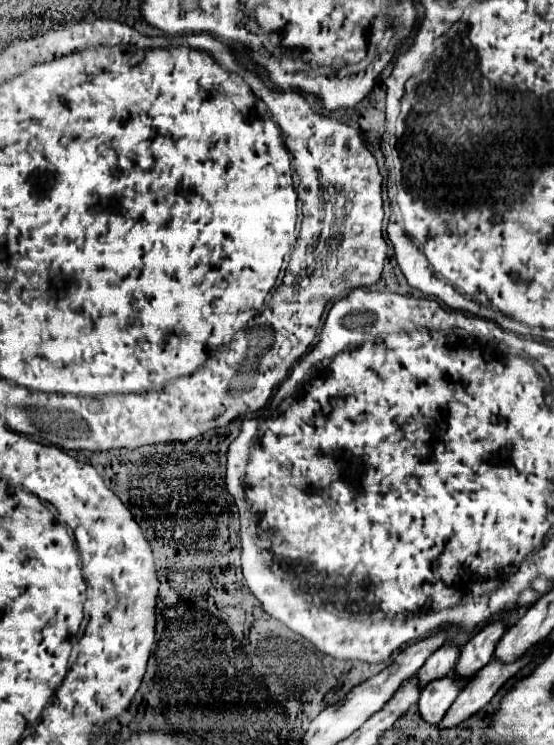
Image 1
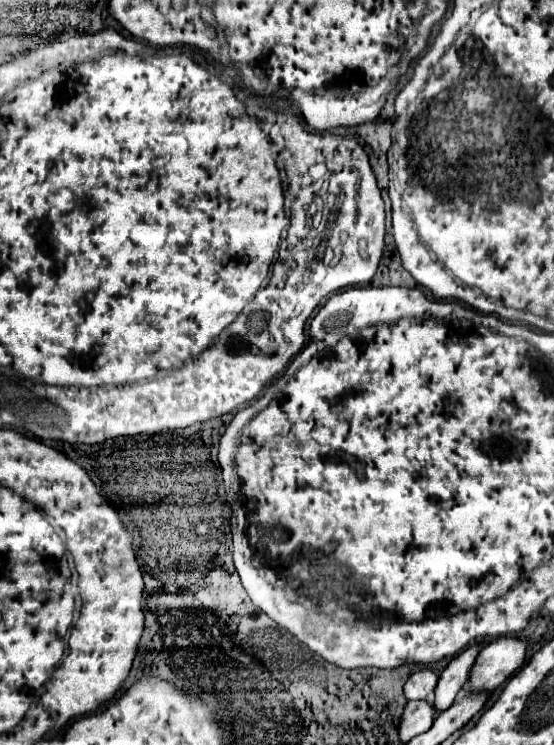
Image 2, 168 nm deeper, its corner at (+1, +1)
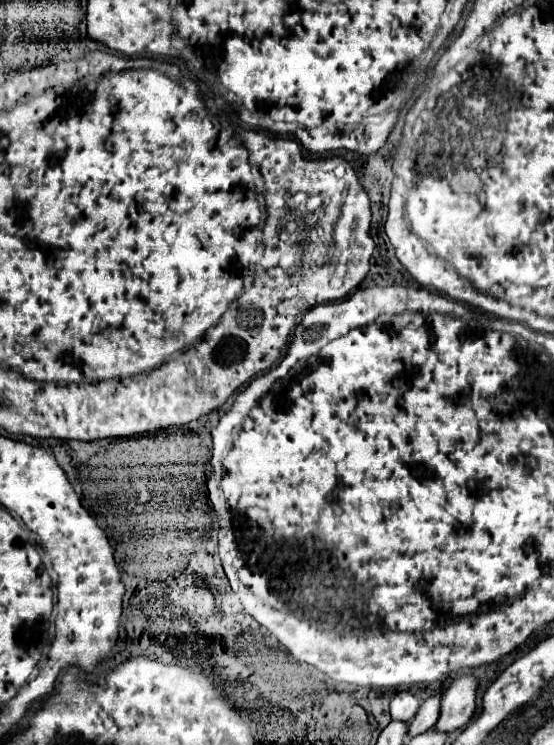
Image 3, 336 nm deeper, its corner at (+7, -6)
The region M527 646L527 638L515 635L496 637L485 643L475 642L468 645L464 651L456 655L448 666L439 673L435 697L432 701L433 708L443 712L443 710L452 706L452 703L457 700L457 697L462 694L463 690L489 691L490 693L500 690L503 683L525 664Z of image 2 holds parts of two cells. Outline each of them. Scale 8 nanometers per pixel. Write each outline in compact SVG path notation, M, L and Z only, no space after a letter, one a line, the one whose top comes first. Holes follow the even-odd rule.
M501 636L486 641L475 658L467 681L467 691L492 693L525 664L528 640L525 637Z
M475 642L468 645L439 673L435 697L432 701L433 708L443 712L443 710L452 706L452 703L457 700L457 697L462 694L463 690L466 690L471 667L474 667L475 658L482 651L483 645L483 642Z

